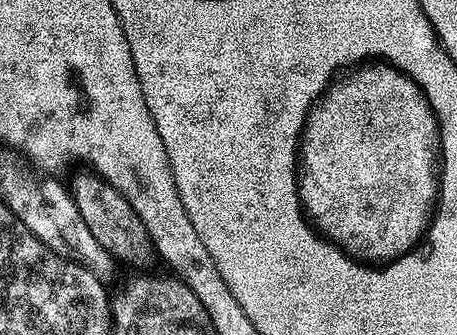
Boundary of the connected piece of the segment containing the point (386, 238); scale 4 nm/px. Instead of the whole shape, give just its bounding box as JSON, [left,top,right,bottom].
[297,63,441,263]

